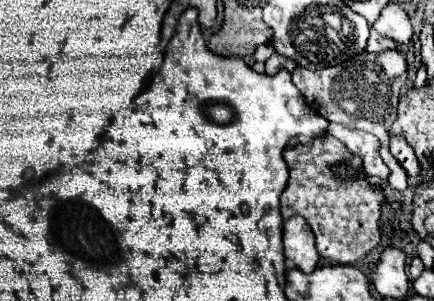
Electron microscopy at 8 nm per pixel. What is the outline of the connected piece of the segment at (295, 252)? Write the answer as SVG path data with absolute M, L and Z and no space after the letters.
M302 216L284 220L284 254L302 272L312 272L318 266L320 254L314 246L314 234Z

